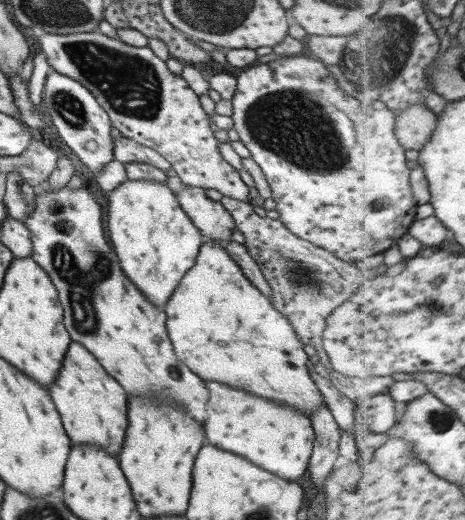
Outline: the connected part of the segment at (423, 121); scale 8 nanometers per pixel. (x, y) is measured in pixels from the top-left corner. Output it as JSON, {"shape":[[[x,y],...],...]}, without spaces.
{"shape":[[[414,104],[396,116],[396,137],[406,150],[420,152],[436,128],[438,114],[424,104]]]}

